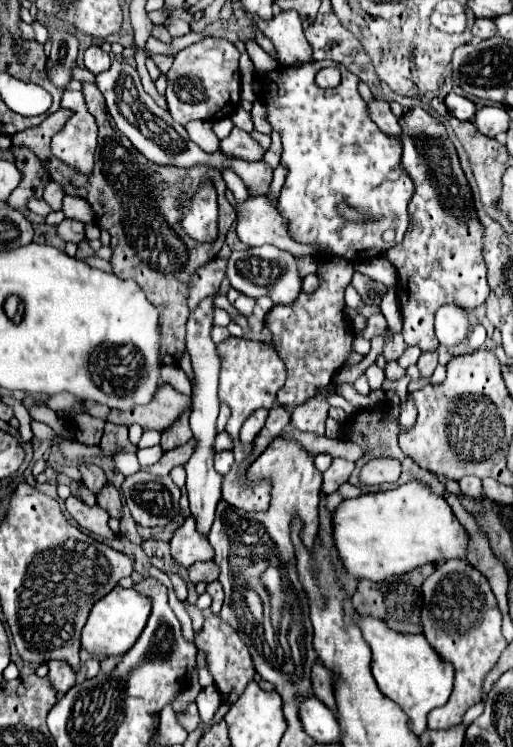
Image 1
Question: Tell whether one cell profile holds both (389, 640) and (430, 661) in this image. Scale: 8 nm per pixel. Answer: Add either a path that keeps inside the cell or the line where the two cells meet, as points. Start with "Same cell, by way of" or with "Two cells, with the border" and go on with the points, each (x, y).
Same cell, by way of (429, 664)

